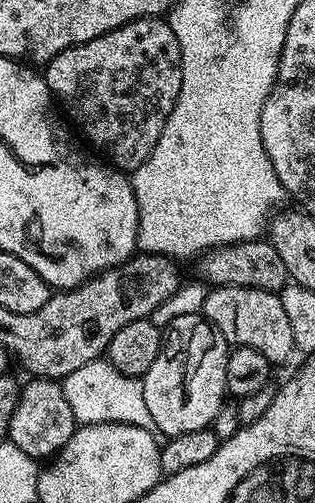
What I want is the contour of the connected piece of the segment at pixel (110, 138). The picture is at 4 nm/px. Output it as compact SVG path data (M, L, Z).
M156 16L140 18L139 20L128 22L124 26L120 26L116 30L112 30L108 34L100 34L100 38L92 38L88 42L77 44L68 50L64 50L60 54L56 54L50 59L49 64L45 65L44 79L46 85L50 87L51 97L53 97L57 103L59 100L59 102L66 107L67 114L78 123L79 130L90 139L91 146L99 148L99 150L107 156L105 159L109 161L113 167L117 168L119 172L133 174L140 166L144 166L148 154L152 154L152 146L156 146L160 134L164 134L164 122L168 122L168 114L172 114L172 106L176 106L176 98L180 94L181 82L180 44L176 40L176 35L172 32L172 27L167 24L165 19Z

